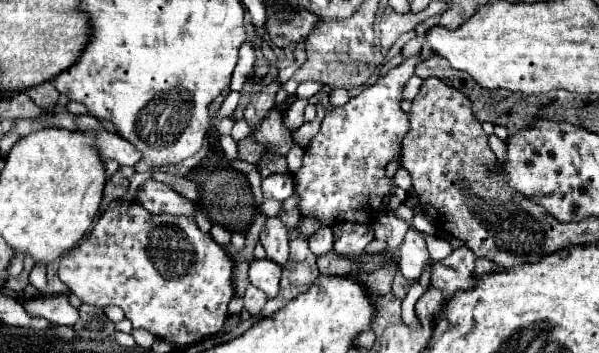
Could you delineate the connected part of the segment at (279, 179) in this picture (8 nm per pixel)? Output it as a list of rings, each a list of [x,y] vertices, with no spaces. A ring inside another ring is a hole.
[[[275,173],[263,179],[261,183],[261,191],[263,195],[269,195],[275,201],[285,201],[293,195],[293,181],[291,181],[291,173]]]

